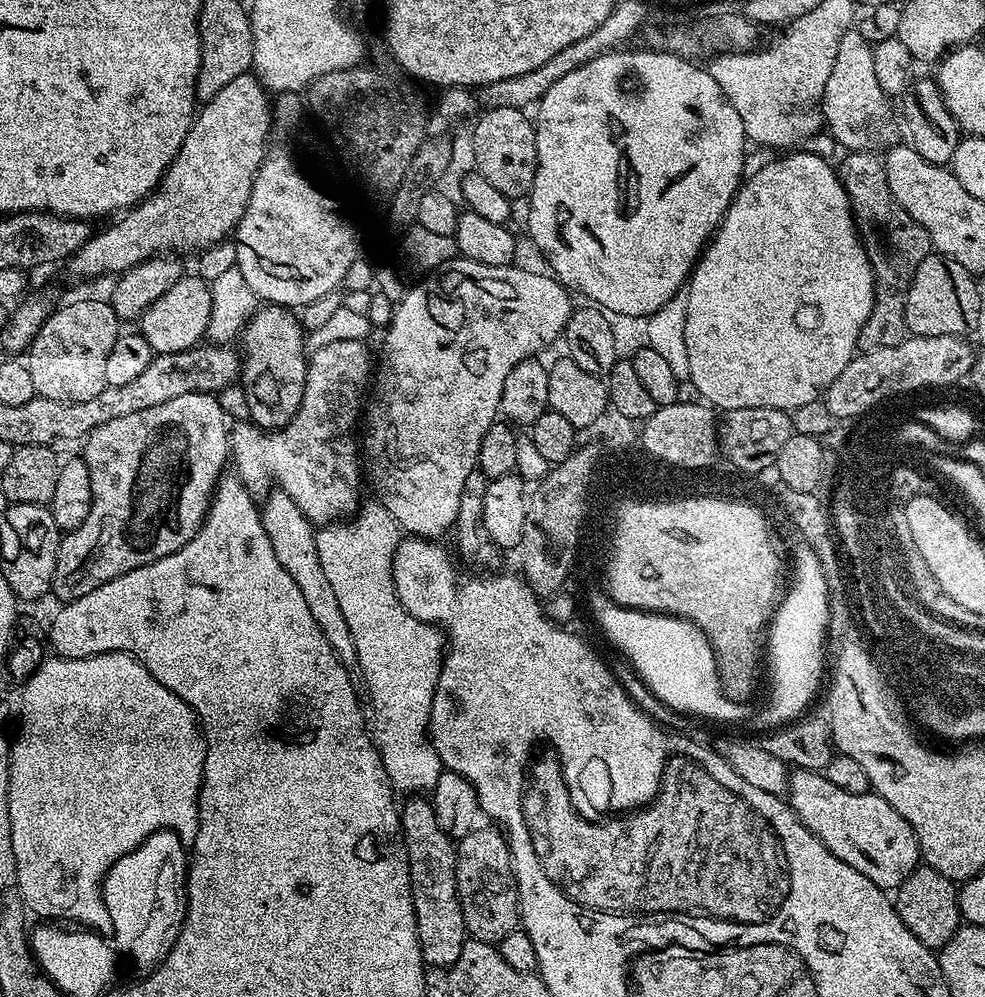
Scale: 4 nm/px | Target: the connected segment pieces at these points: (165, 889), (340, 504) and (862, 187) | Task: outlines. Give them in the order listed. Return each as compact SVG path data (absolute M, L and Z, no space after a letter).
M156 832L149 840L137 846L130 854L118 858L114 866L104 879L104 901L106 904L146 904L148 912L154 912L154 916L148 916L148 920L142 918L142 928L134 928L130 922L130 932L126 930L126 950L123 955L127 959L132 959L140 968L144 970L155 970L164 963L170 954L170 950L176 945L176 939L180 933L180 928L184 925L184 916L188 912L188 865L190 863L189 853L186 845L178 838L178 834L169 832Z
M364 340L336 341L311 353L300 408L285 428L265 430L251 422L236 422L230 428L230 460L233 465L236 463L235 475L240 477L248 491L264 494L273 486L280 488L297 503L298 509L313 526L347 521L356 515L362 504L362 456L358 451L358 425L365 403L364 387L368 384L368 375L374 372L366 345Z
M849 151L845 156L845 160L838 164L838 175L848 195L856 230L860 233L860 241L864 243L876 279L874 306L870 310L870 318L866 318L866 326L862 326L860 331L859 347L869 352L898 346L909 335L906 324L908 288L918 266L933 247L926 230L922 230L922 226L918 226L918 222L898 206L898 198L890 194L883 159L871 151Z

